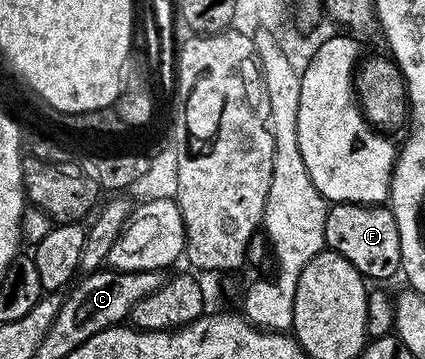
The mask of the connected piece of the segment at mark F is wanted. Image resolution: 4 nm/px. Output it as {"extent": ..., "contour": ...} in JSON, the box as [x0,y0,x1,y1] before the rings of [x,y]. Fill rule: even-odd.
{"extent":[324,203,402,281],"contour":[[[333,203],[326,214],[324,246],[327,251],[342,254],[369,281],[388,280],[401,271],[402,242],[398,238],[398,222],[391,207],[384,204]]]}

